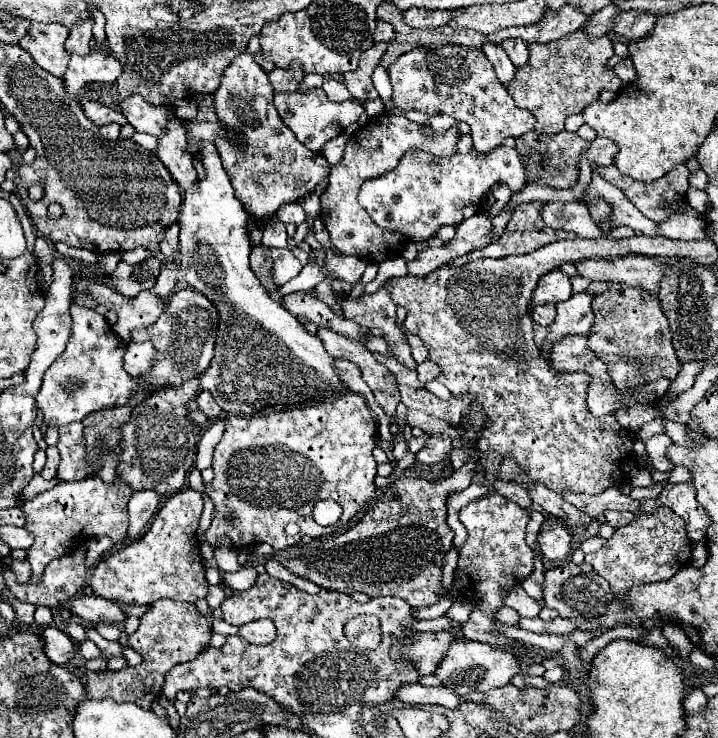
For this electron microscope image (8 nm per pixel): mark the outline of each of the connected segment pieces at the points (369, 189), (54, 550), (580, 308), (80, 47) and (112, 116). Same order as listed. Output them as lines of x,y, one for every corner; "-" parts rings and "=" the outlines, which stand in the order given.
466,134
458,144
456,158
436,160
426,152
408,152
404,160
388,174
362,184
358,200
370,218
386,230
398,230
412,240
428,240
442,226
456,226
468,216
474,216
484,202
484,194
490,192
498,180
510,180
510,190
520,192
526,184
524,166
514,148
498,146
484,158
472,156
472,138
=
88,476
78,482
58,482
52,490
38,494
36,498
22,504
26,516
26,528
34,534
34,544
28,548
28,562
32,566
32,584
40,584
44,568
56,556
62,556
74,544
90,540
94,536
108,536
120,544
128,532
128,500
134,490
124,484
120,476
112,484
100,482
98,476
=
574,294
570,300
566,302
560,302
556,304
558,308
558,314
556,314
556,320
550,324
550,332
544,340
544,344
540,346
540,354
546,358
554,344
566,336
574,336
574,334
582,334
586,336
590,326
592,326
592,320
594,320
594,314
592,314
592,294
=
84,20
84,24
76,24
76,28
70,30
70,36
64,44
68,54
86,56
90,52
90,38
92,38
92,24
94,20
=
80,98
78,100
84,114
96,124
96,126
104,126
104,124
110,124
110,122
118,122
118,124
126,124
126,118
122,112
114,112
110,110
108,106
100,104
100,102
94,102
94,100
88,100
88,98

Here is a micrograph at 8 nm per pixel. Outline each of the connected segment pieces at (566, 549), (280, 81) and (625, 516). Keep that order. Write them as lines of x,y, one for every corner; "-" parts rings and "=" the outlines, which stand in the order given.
546,516
538,530
538,544
544,556
552,562
564,560
570,556
570,540
572,534
566,530
564,524
558,524
554,516
=
292,64
292,68
288,70
282,70
282,68
270,70
268,78
274,92
296,92
300,82
304,80
304,72
300,72
300,64
=
607,510
605,512
607,522
613,527
618,528
620,526
630,523
635,518
635,514
631,512
618,512
614,510

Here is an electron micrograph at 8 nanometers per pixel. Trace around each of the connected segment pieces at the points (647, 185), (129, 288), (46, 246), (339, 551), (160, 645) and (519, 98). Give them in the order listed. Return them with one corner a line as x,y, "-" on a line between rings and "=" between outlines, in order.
684,164
670,170
666,176
654,180
654,182
638,182
630,176
620,174
616,166
602,166
596,170
604,180
620,188
626,198
650,220
662,222
674,212
670,208
664,208
662,202
682,202
686,198
688,190
688,168
=
148,258
140,264
126,264
120,262
116,270
110,274
114,288
126,296
132,298
142,290
152,290
156,284
156,278
160,274
162,262
158,258
=
38,236
36,238
36,246
34,246
34,254
40,262
44,264
52,264
54,262
54,250
52,250
52,242
48,242
48,238
=
478,456
444,480
430,482
420,476
398,476
370,500
362,520
340,534
322,538
318,548
298,558
284,558
280,564
294,576
306,578
324,590
362,592
374,596
398,596
412,608
436,604
440,598
440,572
444,556
452,546
454,532
446,524
446,498
452,490
464,490
478,468
=
158,600
150,606
150,612
144,614
140,620
140,628
128,638
128,644
144,658
138,666
126,666
118,672
88,672
86,678
86,692
90,700
112,698
114,702
134,702
140,708
148,710
150,704
160,696
164,676
170,668
182,662
190,662
198,656
210,642
210,624
204,614
196,610
192,602
178,602
178,600
=
572,32
552,44
530,44
530,62
516,70
516,84
508,84
508,92
516,104
528,108
536,116
536,132
554,134
564,130
564,120
582,112
588,104
596,102
602,90
618,92
622,80
606,68
608,58
614,54
610,36
588,38
584,32

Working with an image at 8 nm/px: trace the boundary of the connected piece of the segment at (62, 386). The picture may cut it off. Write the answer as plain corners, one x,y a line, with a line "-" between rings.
74,302
70,306
70,316
72,336
68,340
68,348
46,370
42,388
36,396
46,426
66,426
70,422
84,420
90,412
126,404
128,396
140,390
140,384
136,384
122,368
126,344
112,332
106,318
92,308
82,308

